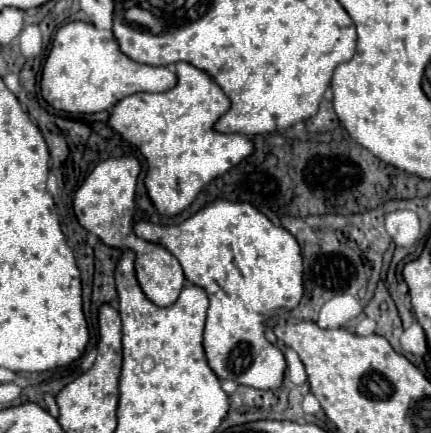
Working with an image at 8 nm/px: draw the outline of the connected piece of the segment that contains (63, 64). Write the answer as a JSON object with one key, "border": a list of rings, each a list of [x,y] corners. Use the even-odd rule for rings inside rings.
{"border":[[[72,21],[62,25],[52,41],[44,61],[40,93],[60,111],[68,113],[98,113],[112,109],[126,95],[140,91],[160,93],[176,85],[176,75],[168,67],[152,67],[130,61],[116,45],[112,31],[96,29],[92,23]]]}

